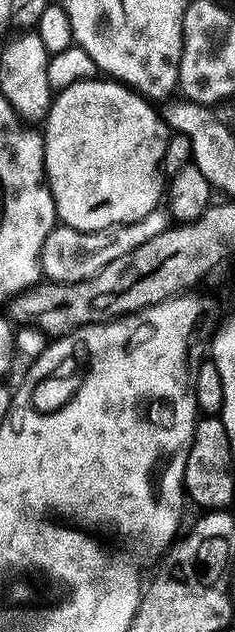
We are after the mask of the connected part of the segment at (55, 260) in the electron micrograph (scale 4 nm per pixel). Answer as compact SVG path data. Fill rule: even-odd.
M158 208L147 212L143 220L135 220L127 224L119 224L111 228L98 230L76 230L64 224L54 226L51 233L43 240L41 248L41 272L51 282L78 282L95 276L111 260L119 260L127 252L142 249L151 240L151 236L159 236L169 225L171 219L164 209Z

